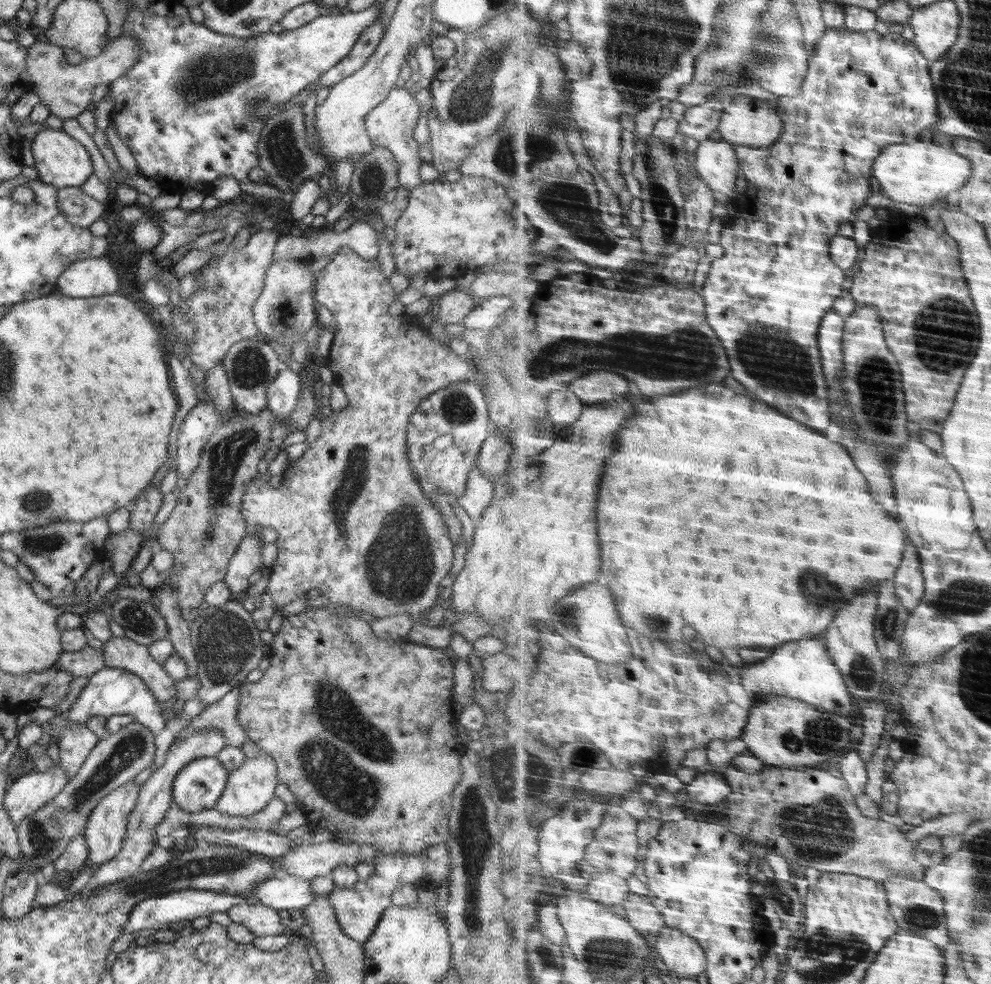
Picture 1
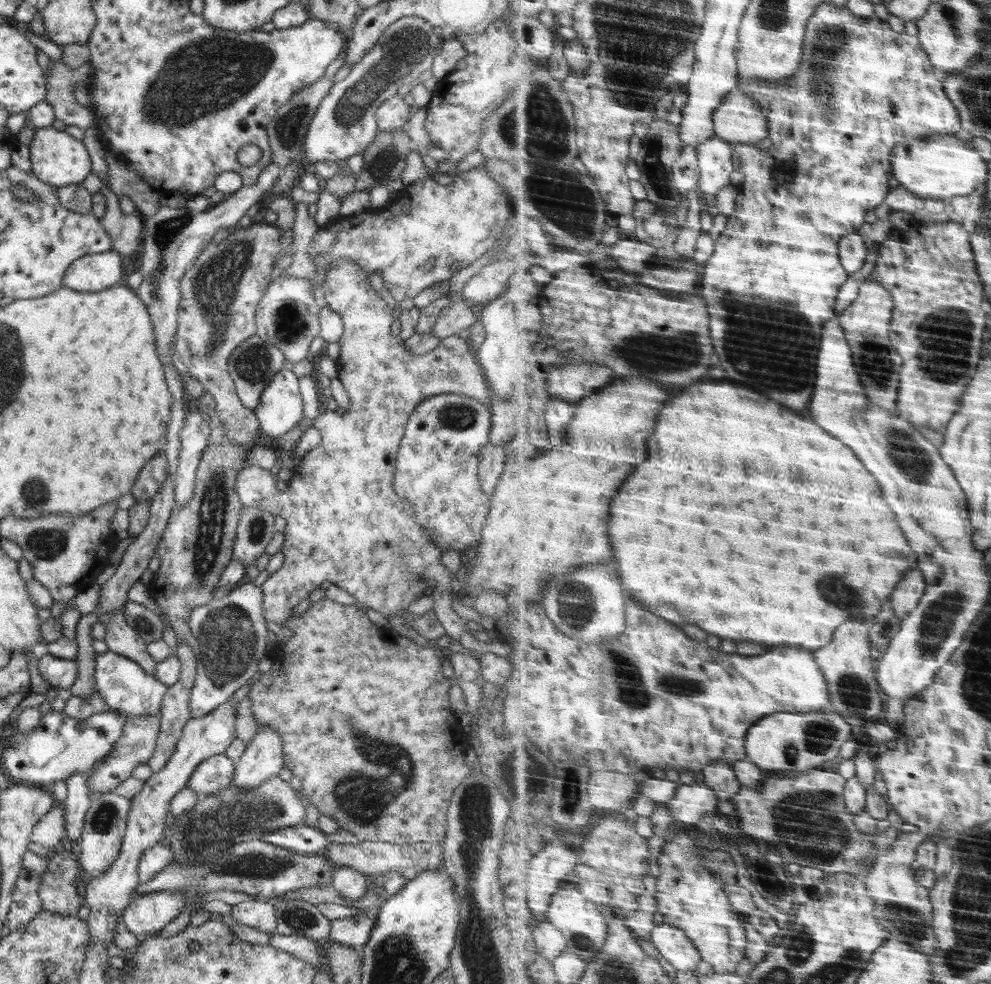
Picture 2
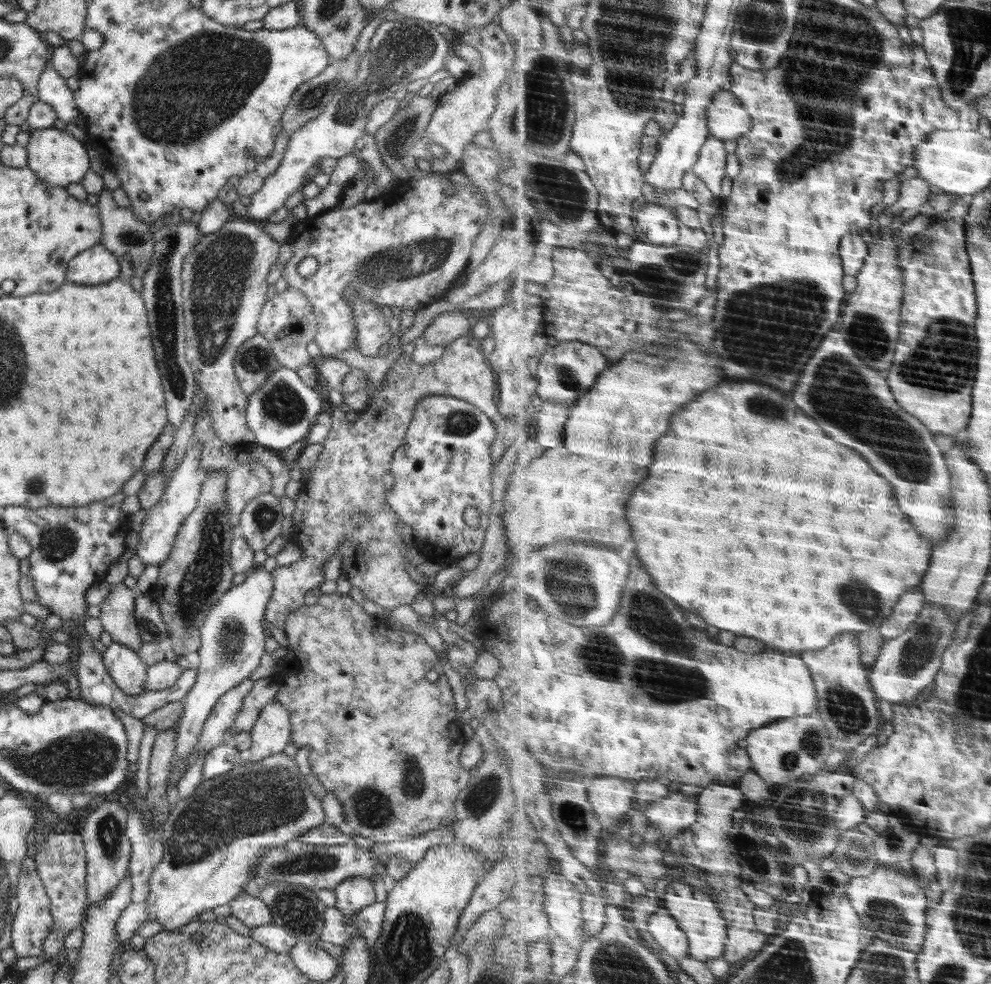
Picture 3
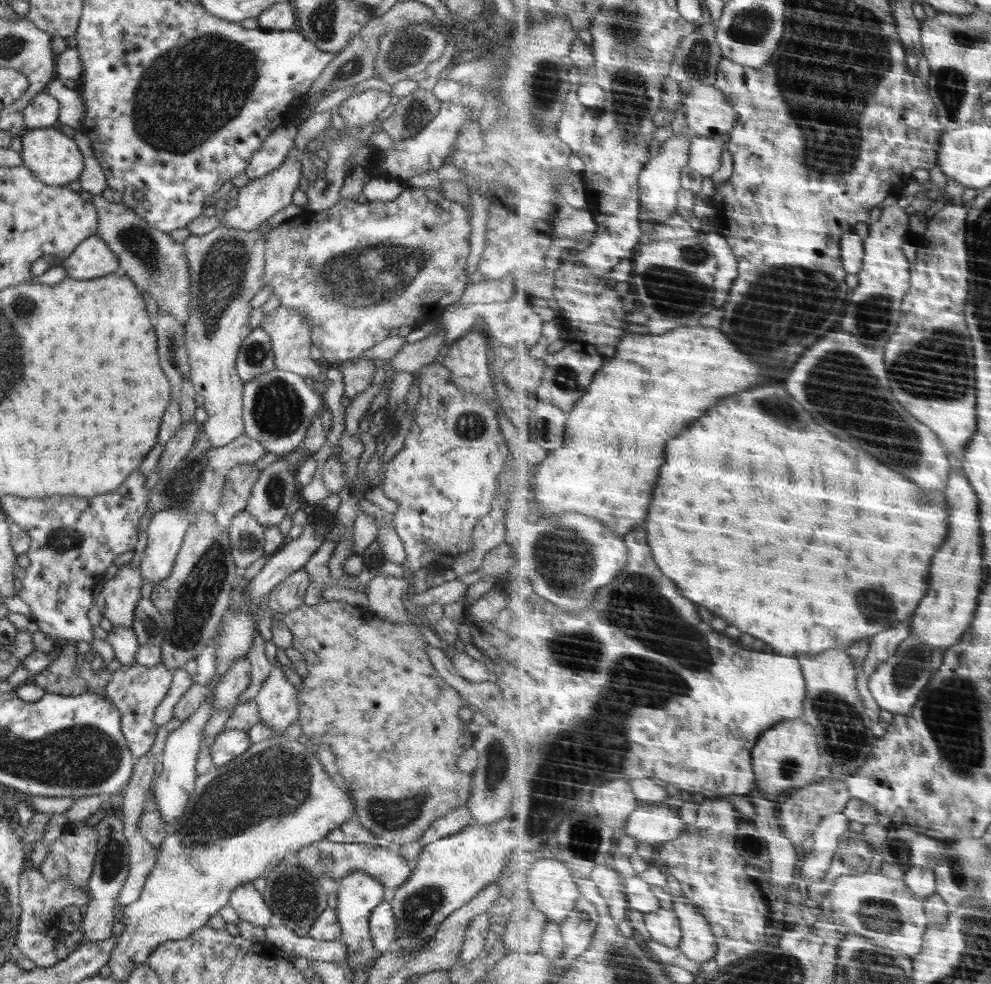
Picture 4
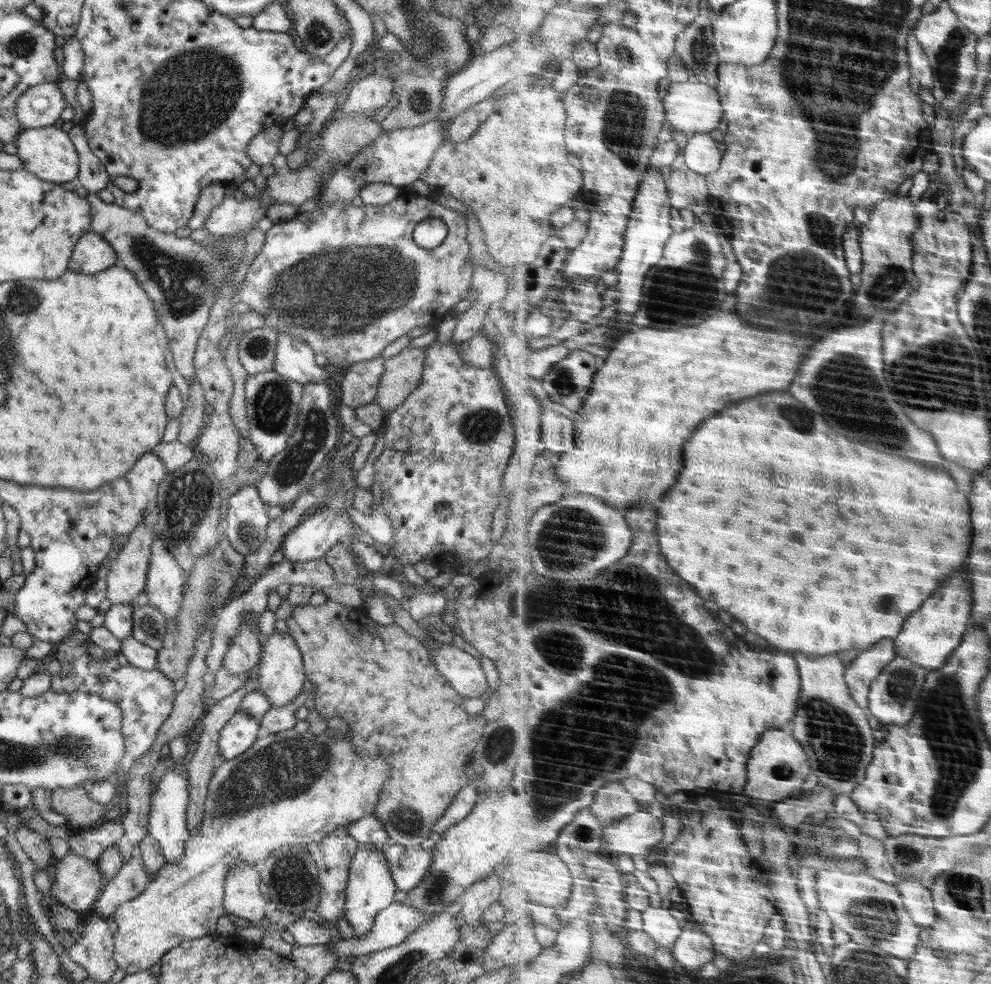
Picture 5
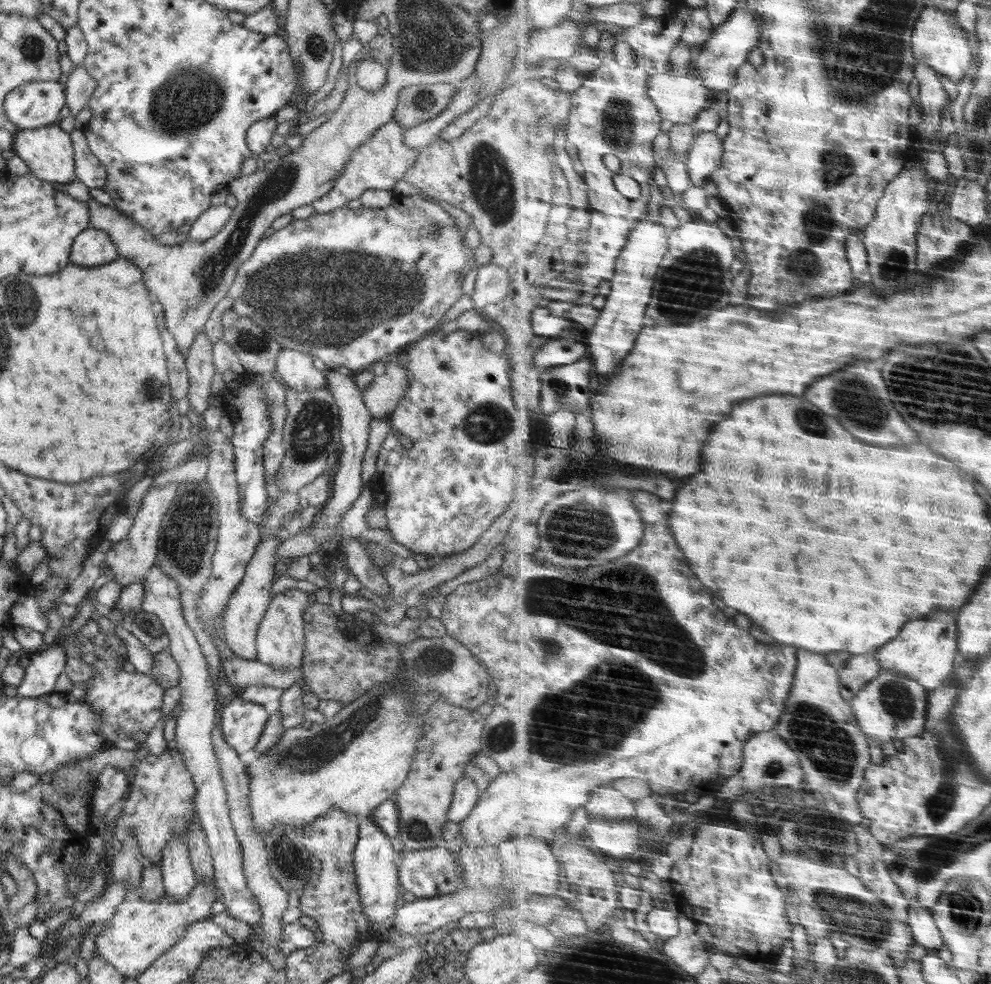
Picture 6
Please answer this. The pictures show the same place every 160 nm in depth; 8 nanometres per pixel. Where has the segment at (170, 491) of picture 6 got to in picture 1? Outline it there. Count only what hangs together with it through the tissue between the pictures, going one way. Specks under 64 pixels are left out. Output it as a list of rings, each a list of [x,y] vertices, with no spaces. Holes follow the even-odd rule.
[[[126,636],[112,637],[104,643],[103,655],[106,667],[130,671],[144,681],[150,692],[157,697],[166,721],[176,717],[172,712],[172,706],[177,700],[175,681],[166,674],[158,661],[152,659],[148,647]]]

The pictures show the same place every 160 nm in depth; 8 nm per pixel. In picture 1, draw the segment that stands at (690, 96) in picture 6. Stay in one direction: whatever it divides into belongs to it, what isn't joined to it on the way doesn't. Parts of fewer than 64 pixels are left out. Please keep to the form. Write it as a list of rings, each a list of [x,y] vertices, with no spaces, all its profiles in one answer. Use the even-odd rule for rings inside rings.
[[[748,95],[736,96],[728,102],[719,132],[727,142],[743,148],[766,148],[776,145],[786,129],[785,120],[775,106],[763,99]]]

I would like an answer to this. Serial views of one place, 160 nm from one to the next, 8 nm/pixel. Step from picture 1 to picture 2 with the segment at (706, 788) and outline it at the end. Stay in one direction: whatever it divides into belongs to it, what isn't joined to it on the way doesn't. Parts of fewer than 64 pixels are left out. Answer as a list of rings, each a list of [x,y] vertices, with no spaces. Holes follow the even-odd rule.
[[[708,783],[681,784],[676,796],[668,802],[677,821],[695,825],[704,816],[718,811],[719,799],[716,789]]]

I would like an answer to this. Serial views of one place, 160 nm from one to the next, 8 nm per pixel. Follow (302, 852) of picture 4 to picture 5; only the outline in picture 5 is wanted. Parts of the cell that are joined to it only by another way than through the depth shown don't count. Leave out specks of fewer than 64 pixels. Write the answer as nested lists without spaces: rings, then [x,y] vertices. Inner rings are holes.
[[[386,844],[381,845],[381,848],[398,891],[404,892],[410,892],[420,882],[434,856],[431,849],[420,846],[408,848],[399,844]]]

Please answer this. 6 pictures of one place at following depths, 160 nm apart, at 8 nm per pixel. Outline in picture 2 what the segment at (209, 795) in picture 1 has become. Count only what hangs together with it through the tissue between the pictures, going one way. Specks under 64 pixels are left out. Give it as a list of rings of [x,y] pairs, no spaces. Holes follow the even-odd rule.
[[[224,754],[210,756],[207,760],[202,760],[192,771],[187,786],[200,797],[221,792],[231,786],[234,763],[235,761],[228,759]]]

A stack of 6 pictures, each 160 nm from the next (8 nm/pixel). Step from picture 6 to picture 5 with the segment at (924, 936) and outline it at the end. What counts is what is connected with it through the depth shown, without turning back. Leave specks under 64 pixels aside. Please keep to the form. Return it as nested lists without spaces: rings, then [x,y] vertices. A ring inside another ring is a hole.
[[[904,880],[898,886],[902,890],[906,908],[910,910],[913,919],[921,924],[924,930],[931,927],[939,917],[934,902],[933,890],[930,890],[923,882]]]

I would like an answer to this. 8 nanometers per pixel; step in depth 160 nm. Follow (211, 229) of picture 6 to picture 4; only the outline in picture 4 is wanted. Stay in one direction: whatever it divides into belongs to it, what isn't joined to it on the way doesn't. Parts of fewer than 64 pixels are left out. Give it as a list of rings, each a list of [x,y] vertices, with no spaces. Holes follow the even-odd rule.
[[[288,155],[278,169],[271,171],[263,178],[250,180],[246,186],[236,190],[234,193],[237,200],[236,206],[228,208],[224,212],[220,225],[242,229],[243,231],[258,229],[262,223],[267,222],[268,218],[292,203],[292,195],[299,188],[301,167],[301,161],[298,158]]]

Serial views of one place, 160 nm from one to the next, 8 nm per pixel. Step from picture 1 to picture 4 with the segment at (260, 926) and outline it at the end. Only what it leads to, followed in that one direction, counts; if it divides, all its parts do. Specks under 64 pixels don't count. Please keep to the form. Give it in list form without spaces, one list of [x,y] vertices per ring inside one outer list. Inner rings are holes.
[[[251,882],[238,886],[238,889],[230,895],[228,903],[241,920],[246,920],[246,922],[264,929],[269,926],[273,914],[265,903],[263,894],[255,890]]]

